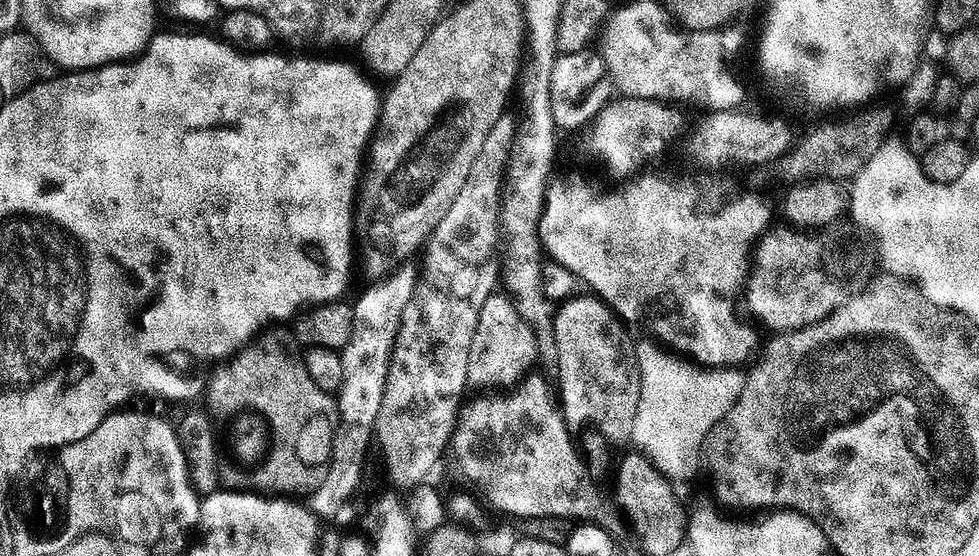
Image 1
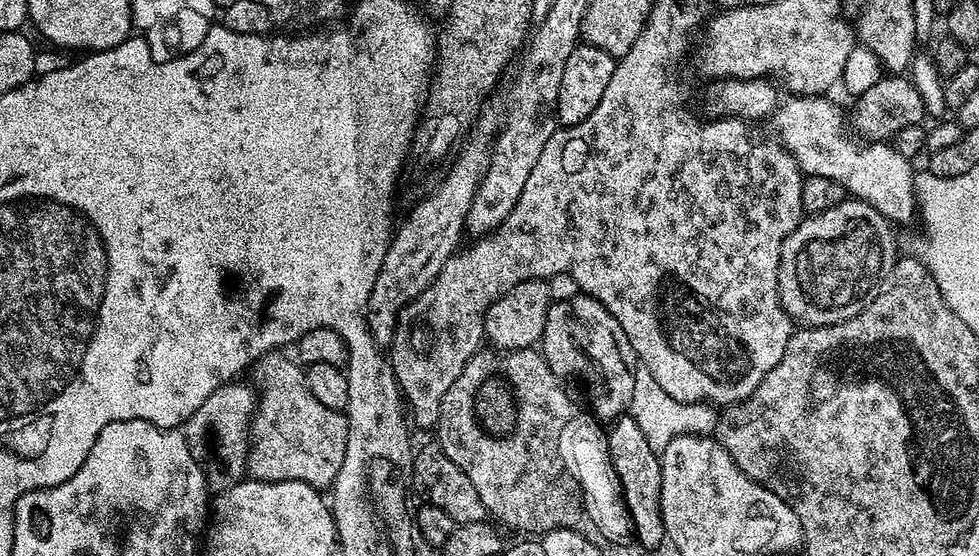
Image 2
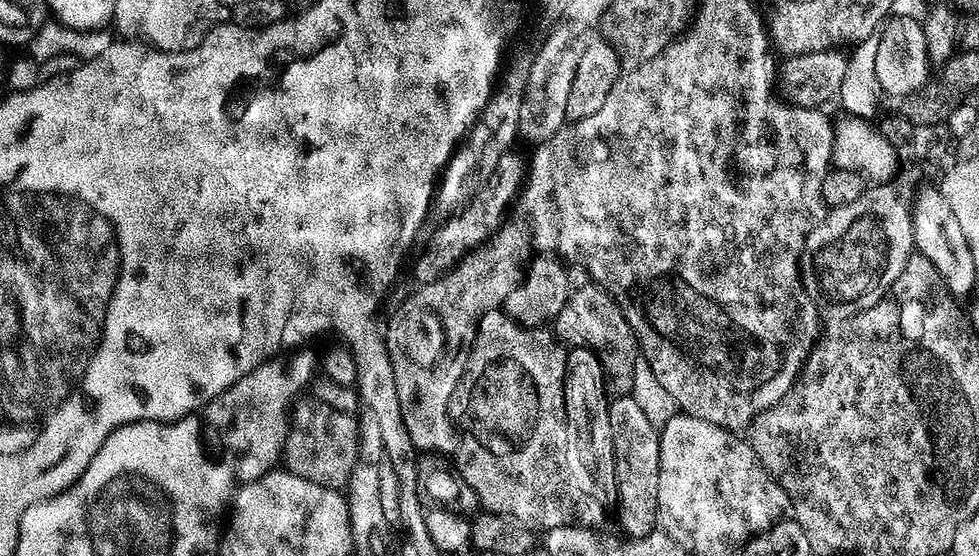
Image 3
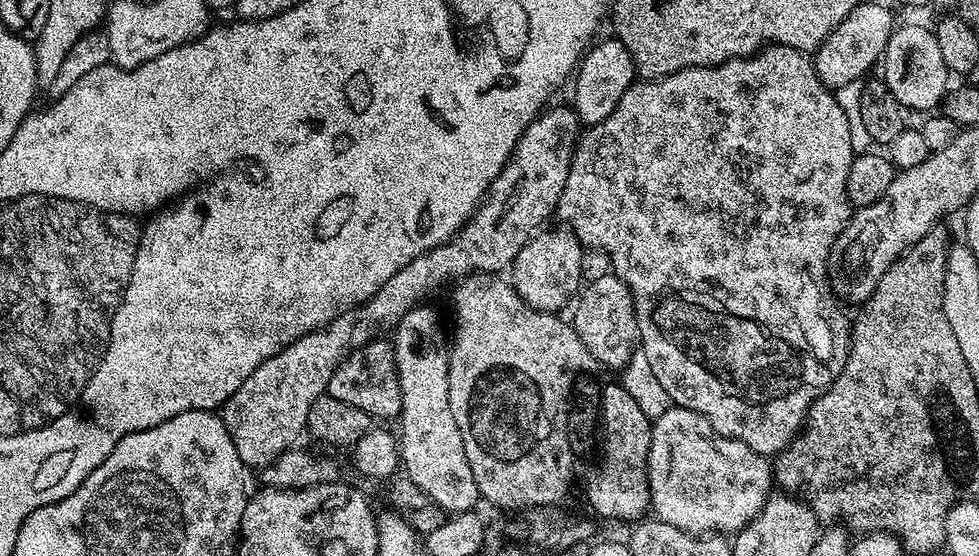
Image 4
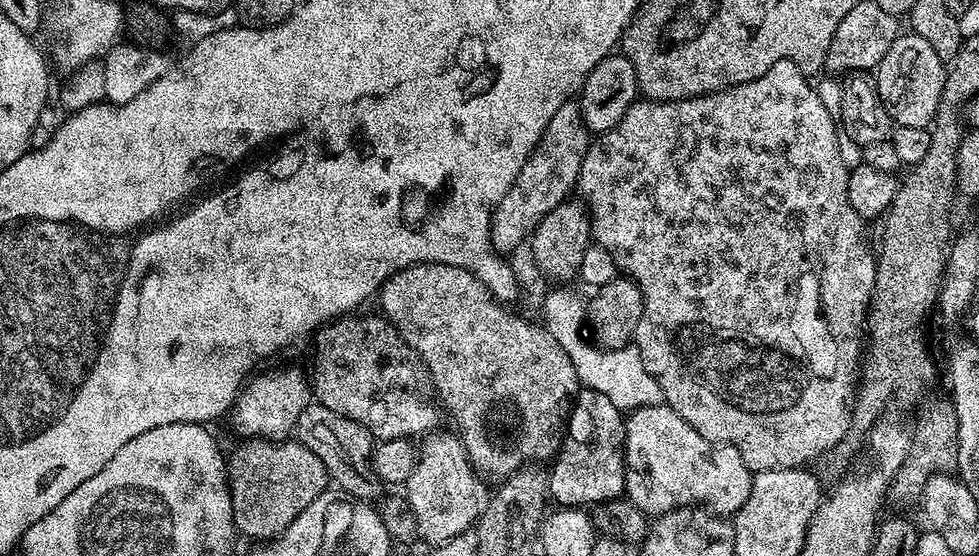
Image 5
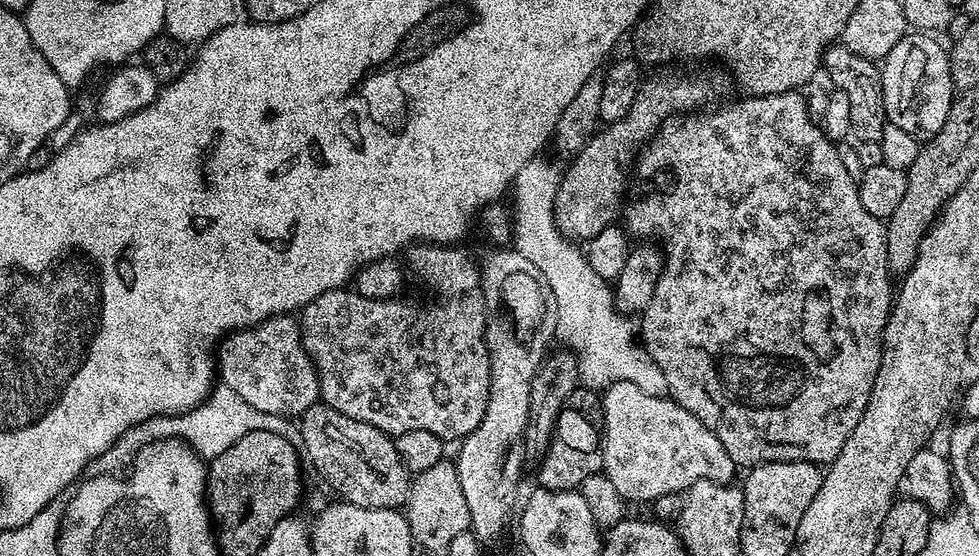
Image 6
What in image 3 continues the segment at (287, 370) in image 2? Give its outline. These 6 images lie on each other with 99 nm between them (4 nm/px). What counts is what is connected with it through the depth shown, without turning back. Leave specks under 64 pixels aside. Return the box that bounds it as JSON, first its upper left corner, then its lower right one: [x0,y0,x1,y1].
[282,399,360,489]

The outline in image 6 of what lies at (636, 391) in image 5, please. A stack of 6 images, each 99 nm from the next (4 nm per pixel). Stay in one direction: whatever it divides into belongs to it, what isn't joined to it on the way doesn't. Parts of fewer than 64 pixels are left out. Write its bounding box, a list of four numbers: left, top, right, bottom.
[511,155,668,396]

